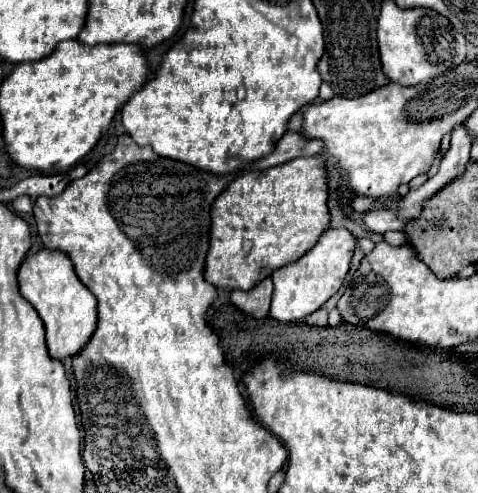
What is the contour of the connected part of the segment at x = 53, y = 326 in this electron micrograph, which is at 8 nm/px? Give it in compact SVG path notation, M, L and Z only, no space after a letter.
M40 249L36 253L28 253L18 269L18 287L22 297L32 303L44 321L50 357L64 359L76 355L96 329L96 297L80 283L66 253L58 249Z

